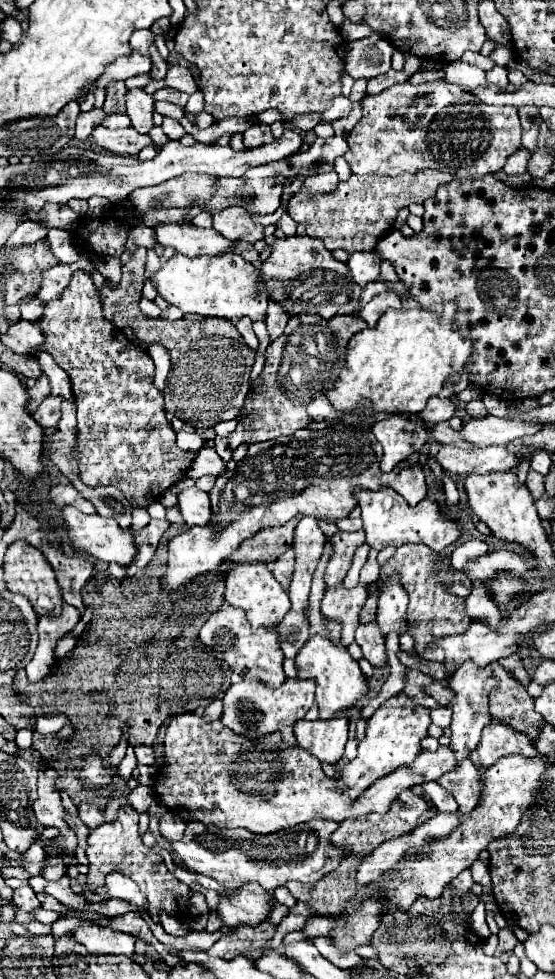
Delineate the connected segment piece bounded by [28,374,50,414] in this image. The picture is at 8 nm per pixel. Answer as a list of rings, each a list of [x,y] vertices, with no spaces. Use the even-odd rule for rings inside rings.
[[[42,374],[36,380],[36,384],[28,388],[28,412],[32,414],[48,394],[50,394],[50,384],[48,384],[48,378]]]

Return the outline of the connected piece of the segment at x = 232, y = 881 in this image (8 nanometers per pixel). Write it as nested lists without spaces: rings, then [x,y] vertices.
[[[310,820],[306,824],[296,824],[294,828],[284,828],[282,832],[274,832],[270,836],[254,836],[254,832],[246,832],[246,830],[212,830],[212,828],[204,828],[200,832],[192,832],[194,828],[186,828],[184,836],[176,842],[170,842],[174,854],[178,856],[180,864],[176,866],[186,866],[188,870],[196,872],[196,874],[204,874],[210,876],[222,884],[228,884],[230,888],[238,888],[246,882],[258,882],[264,890],[272,892],[278,886],[284,886],[286,882],[302,882],[302,884],[314,884],[318,882],[326,872],[332,872],[334,868],[338,868],[340,858],[344,856],[342,850],[334,848],[330,844],[330,834],[338,828],[336,822],[330,820]]]

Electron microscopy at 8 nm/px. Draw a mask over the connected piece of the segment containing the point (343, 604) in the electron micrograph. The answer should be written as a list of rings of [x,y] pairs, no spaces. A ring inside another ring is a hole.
[[[358,584],[354,588],[332,588],[322,598],[322,614],[336,620],[342,626],[342,644],[350,646],[354,642],[354,630],[358,624],[358,614],[368,598],[368,586]]]

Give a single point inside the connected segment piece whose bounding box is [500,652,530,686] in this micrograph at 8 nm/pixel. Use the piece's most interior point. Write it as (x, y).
(515, 662)

